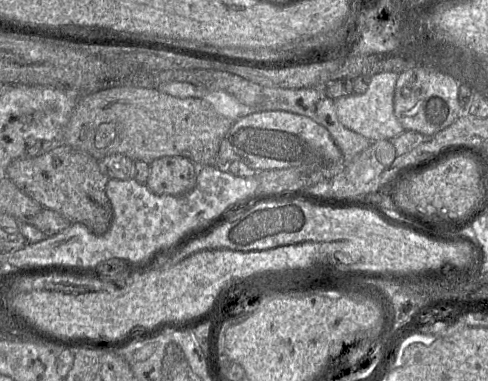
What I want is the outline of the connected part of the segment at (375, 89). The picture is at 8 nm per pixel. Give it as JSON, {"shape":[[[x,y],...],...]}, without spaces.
{"shape":[[[382,72],[371,77],[370,84],[363,94],[351,94],[335,100],[335,111],[339,121],[348,129],[370,141],[393,138],[405,130],[394,114],[394,91],[399,73]]]}

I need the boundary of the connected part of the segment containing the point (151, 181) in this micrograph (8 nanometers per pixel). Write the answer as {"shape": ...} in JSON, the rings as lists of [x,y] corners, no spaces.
{"shape":[[[182,156],[160,157],[150,163],[146,185],[158,195],[182,195],[195,187],[204,166]]]}

